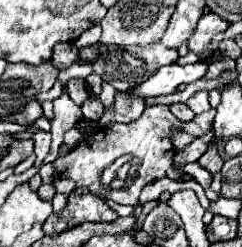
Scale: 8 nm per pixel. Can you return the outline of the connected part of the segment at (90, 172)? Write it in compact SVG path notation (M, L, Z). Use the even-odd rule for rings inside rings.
M152 105L152 107L146 107L144 113L132 123L114 123L112 127L106 127L106 133L98 131L98 133L90 135L88 139L78 143L72 151L68 151L66 155L52 161L52 167L60 177L72 179L78 187L86 187L90 193L94 193L98 197L108 197L108 199L112 199L112 201L116 201L120 205L138 205L138 197L140 197L142 187L156 181L156 179L166 177L166 169L172 167L172 163L174 163L174 145L172 145L170 133L174 129L180 129L180 131L192 133L194 137L202 137L202 135L206 135L210 131L214 115L216 115L216 111L210 109L206 113L196 115L192 121L184 123L184 121L178 121L170 113L168 105ZM122 155L130 155L132 159L138 161L138 173L136 173L136 177L132 179L132 183L128 187L108 189L108 187L104 187L100 183L102 171L106 167L110 167Z

